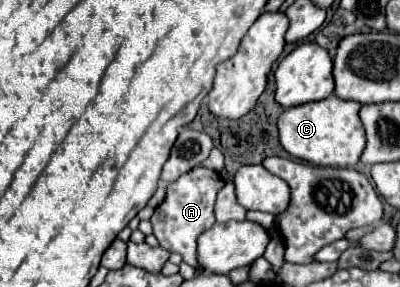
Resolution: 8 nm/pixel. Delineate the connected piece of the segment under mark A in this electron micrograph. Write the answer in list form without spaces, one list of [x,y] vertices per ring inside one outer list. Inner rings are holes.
[[[197,167],[185,175],[181,175],[175,183],[169,183],[167,187],[167,195],[165,201],[155,209],[151,223],[153,223],[153,235],[157,237],[159,245],[163,249],[167,249],[169,253],[179,253],[183,257],[185,263],[193,265],[195,269],[199,269],[197,263],[197,237],[215,223],[215,215],[213,215],[213,205],[215,205],[215,197],[219,193],[219,189],[223,187],[223,179],[217,171],[213,169],[205,169],[205,167]]]

